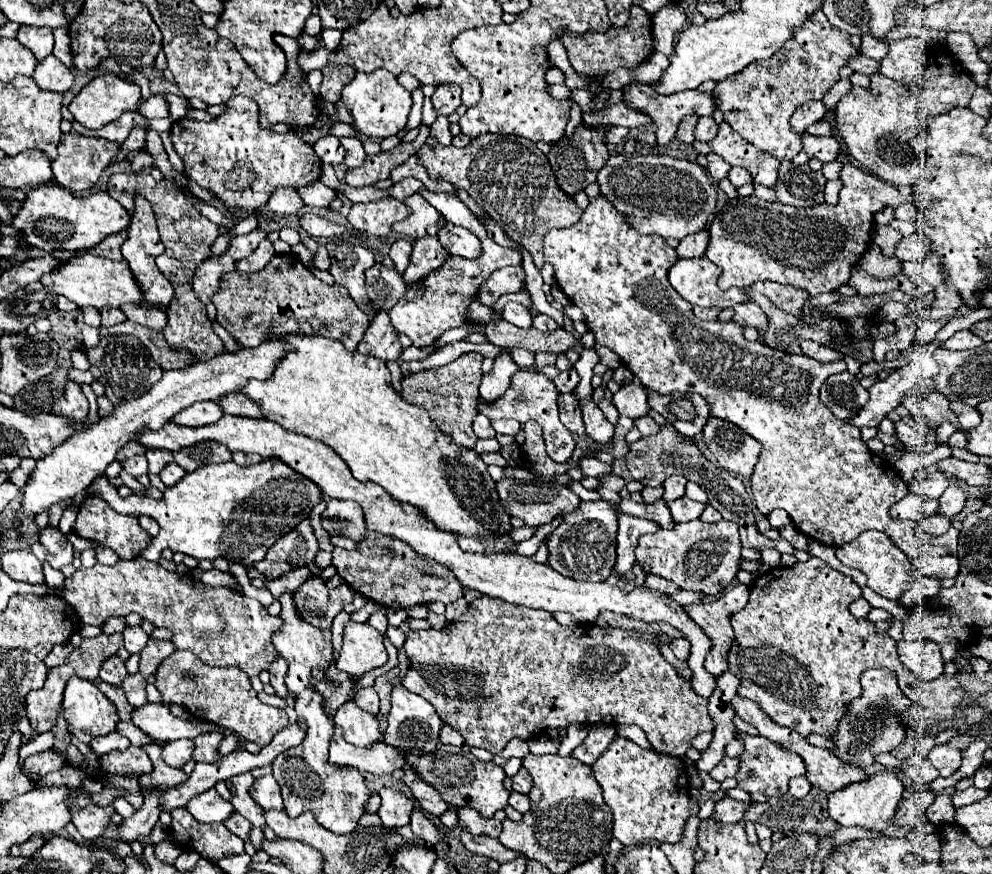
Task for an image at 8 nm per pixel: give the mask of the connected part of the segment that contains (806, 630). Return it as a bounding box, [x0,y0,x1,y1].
[728,557,968,739]

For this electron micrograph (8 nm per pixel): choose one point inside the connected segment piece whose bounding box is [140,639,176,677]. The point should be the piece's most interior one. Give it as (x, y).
(156, 650)

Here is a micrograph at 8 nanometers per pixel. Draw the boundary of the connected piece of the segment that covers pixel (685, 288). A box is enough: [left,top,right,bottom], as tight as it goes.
[668,257,748,307]

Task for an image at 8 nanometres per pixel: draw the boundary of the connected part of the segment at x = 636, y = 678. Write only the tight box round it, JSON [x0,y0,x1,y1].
[402,595,714,757]

